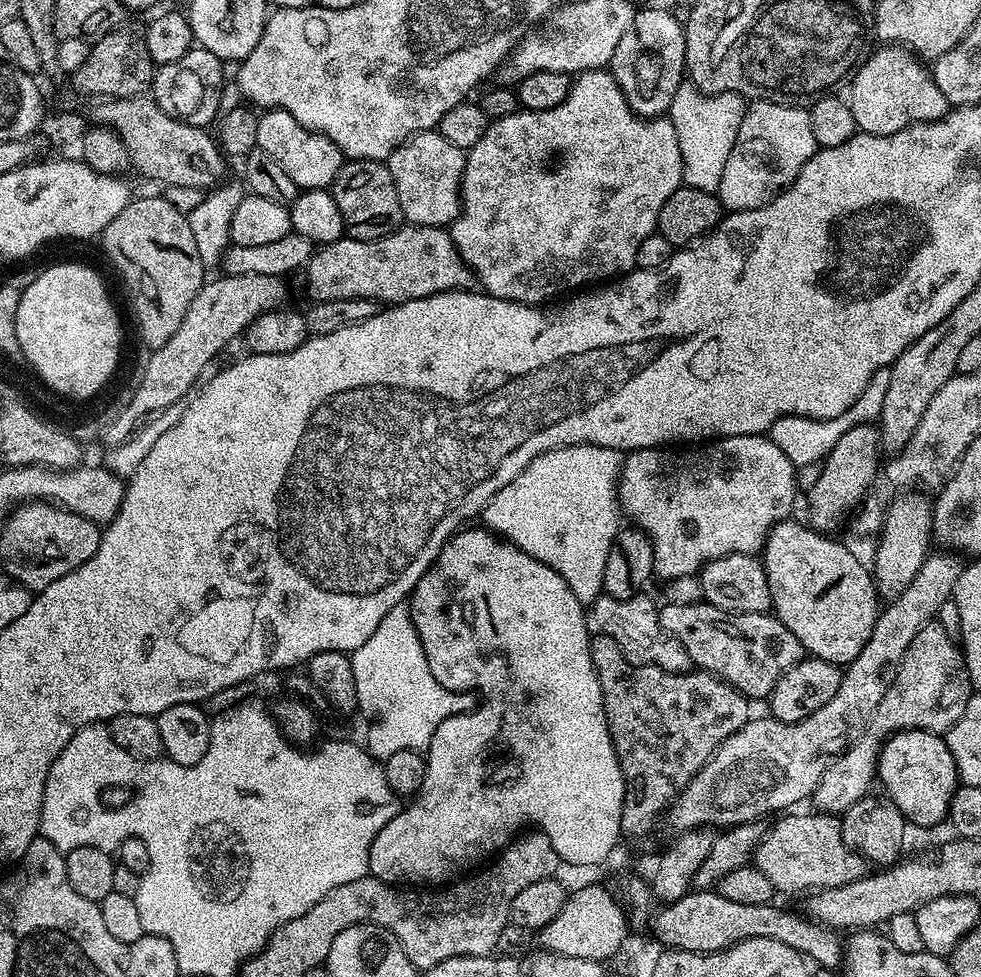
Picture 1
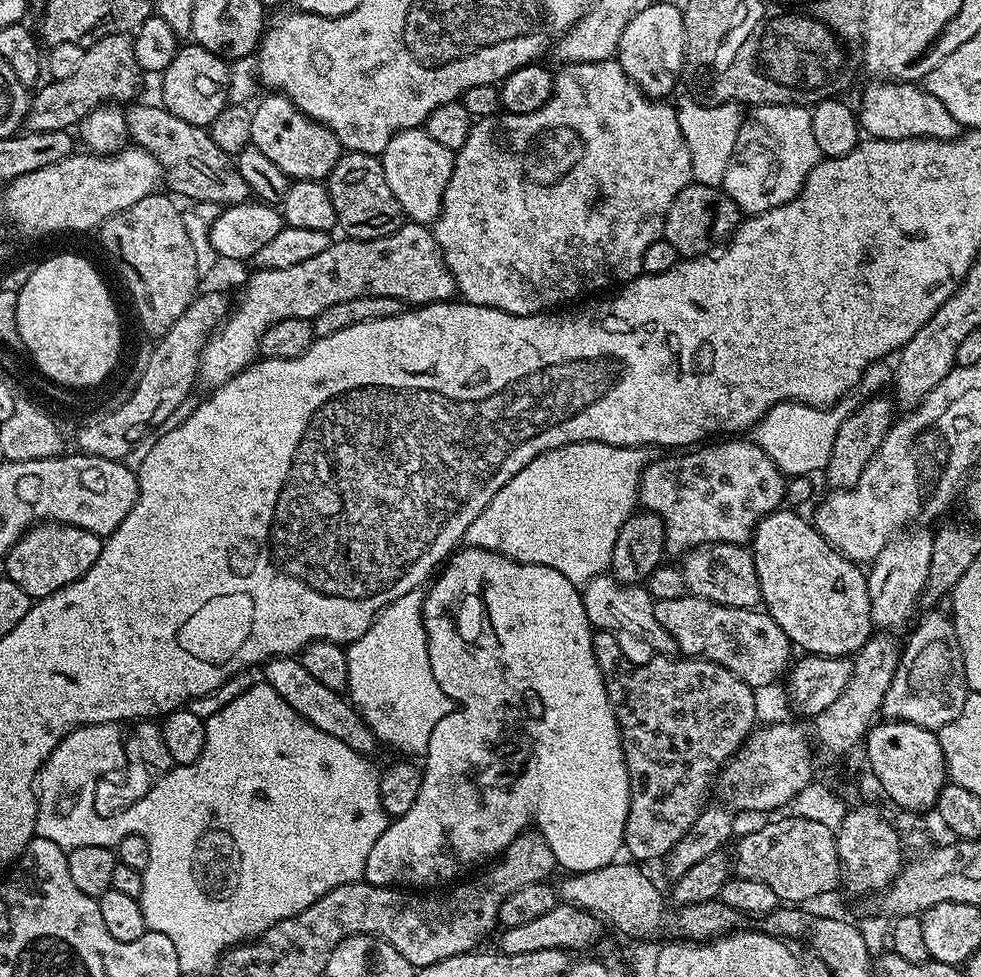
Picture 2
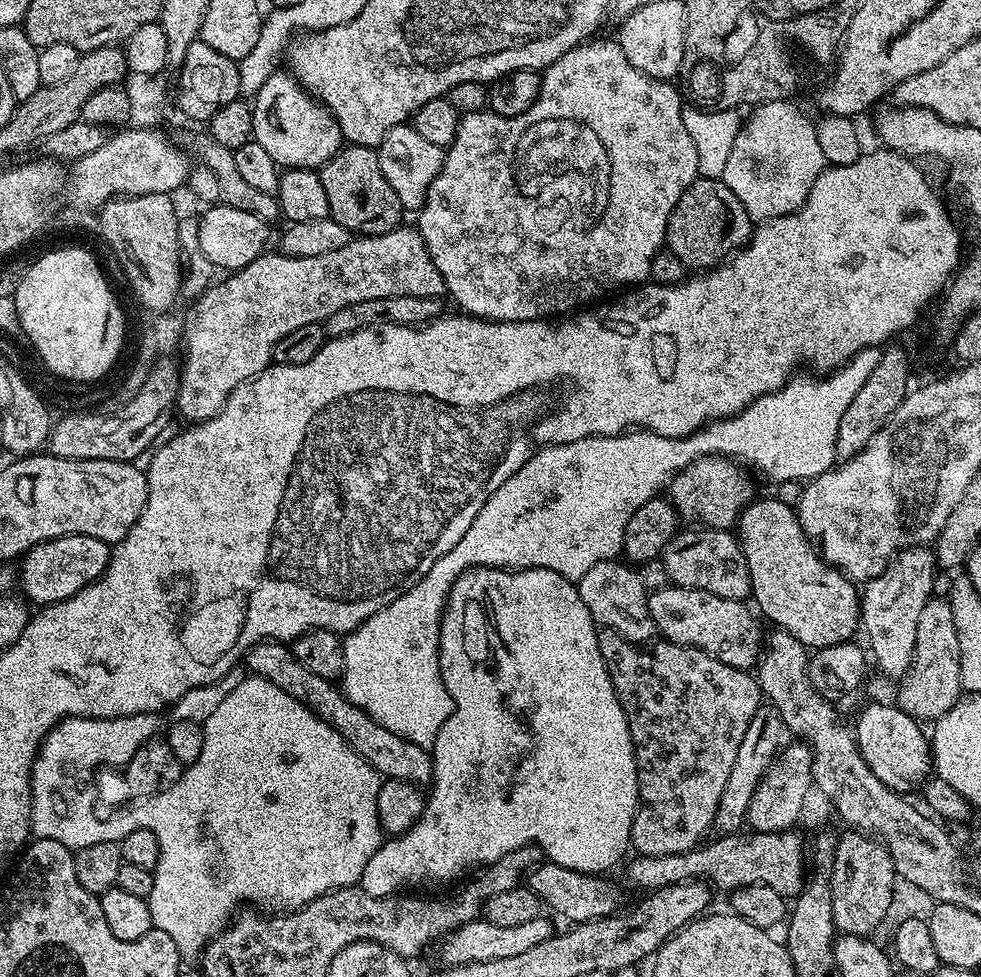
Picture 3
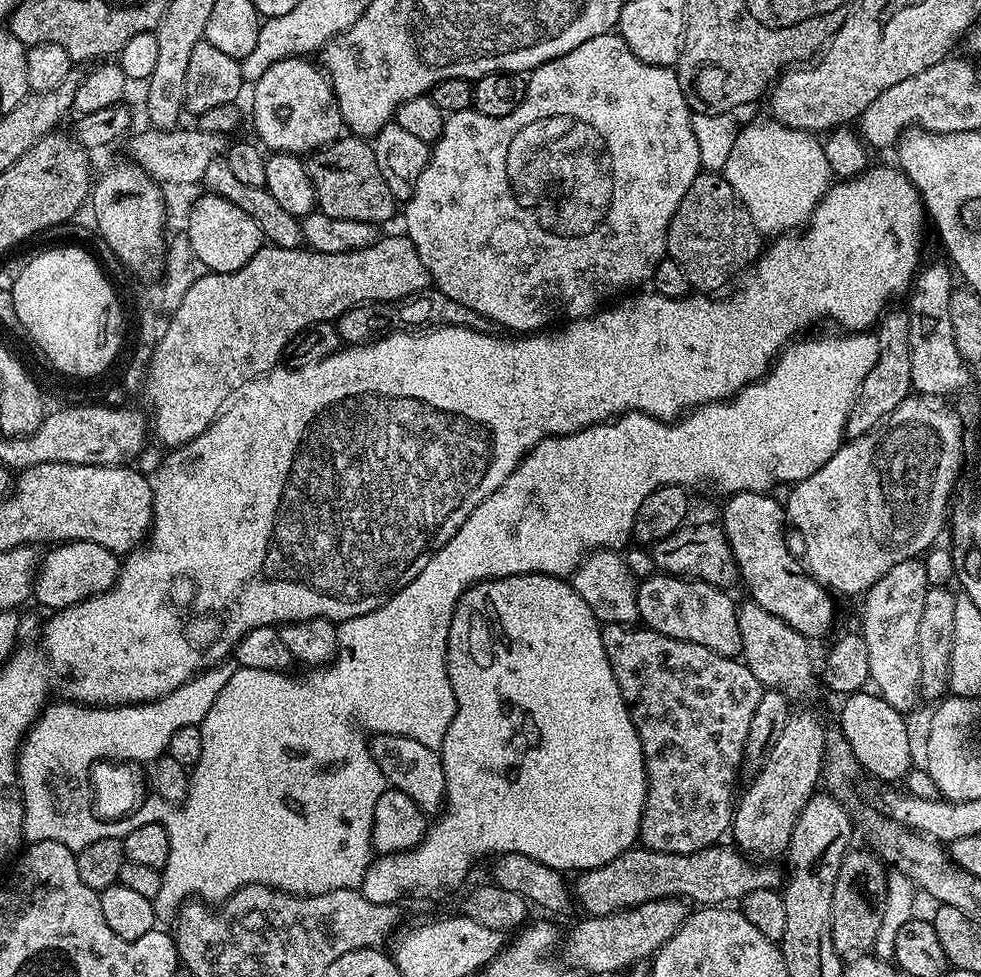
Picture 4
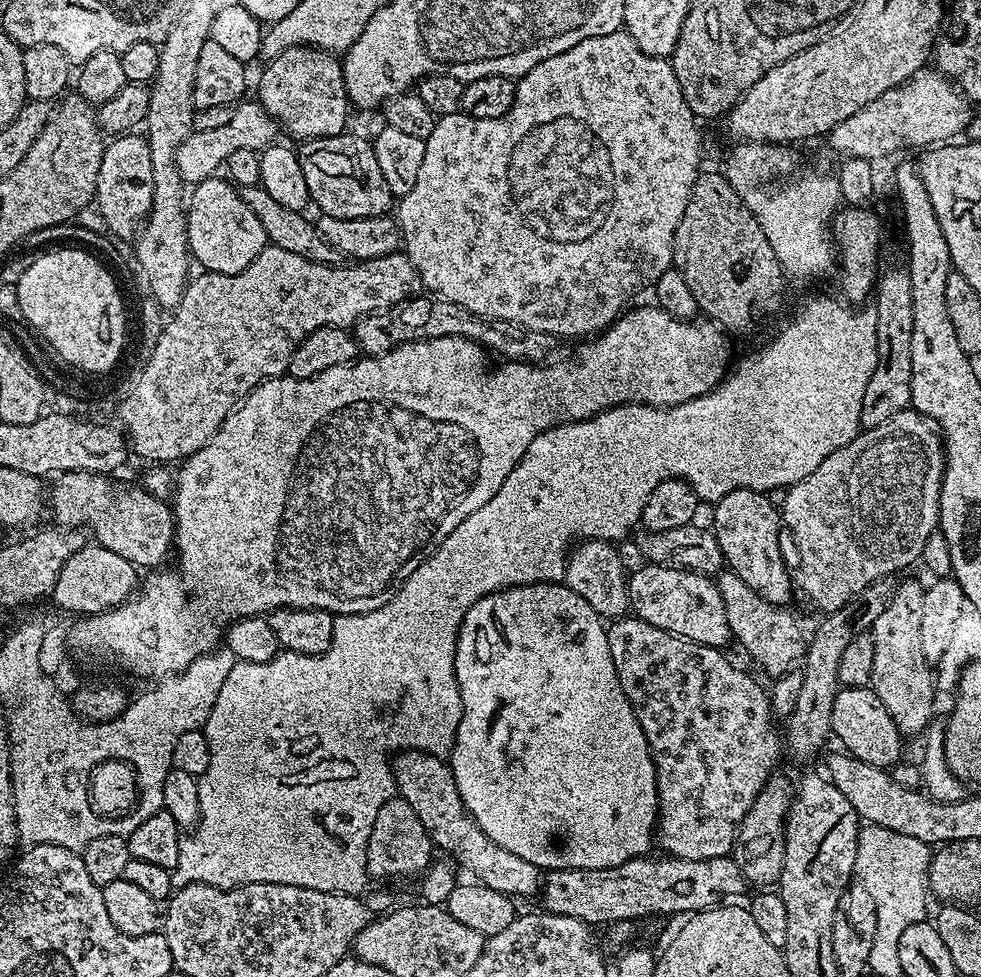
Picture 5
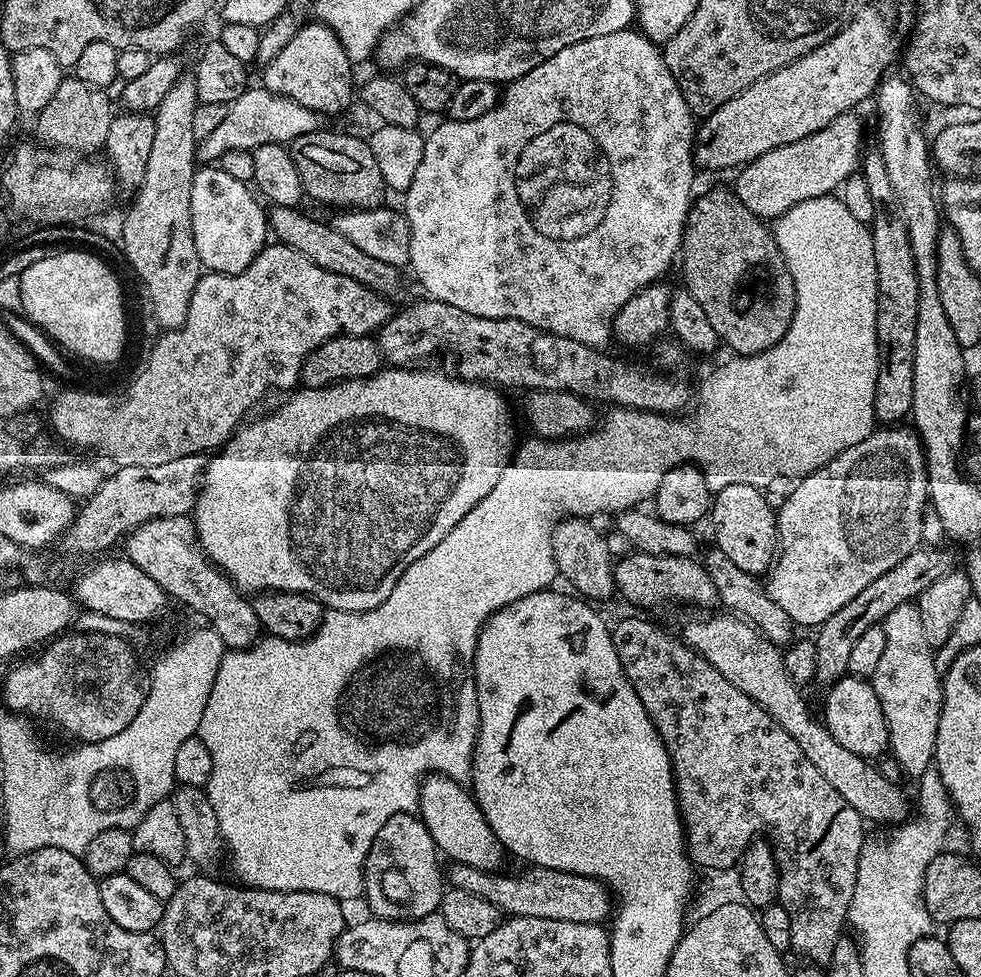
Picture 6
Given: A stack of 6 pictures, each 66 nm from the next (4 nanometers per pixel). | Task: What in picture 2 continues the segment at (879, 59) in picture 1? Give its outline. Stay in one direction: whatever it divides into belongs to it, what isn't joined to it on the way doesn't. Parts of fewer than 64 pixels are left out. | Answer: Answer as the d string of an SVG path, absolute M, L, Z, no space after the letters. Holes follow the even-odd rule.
M872 82L858 103L858 119L863 135L873 140L913 140L919 136L926 140L955 140L962 131L962 125L934 94L912 82Z

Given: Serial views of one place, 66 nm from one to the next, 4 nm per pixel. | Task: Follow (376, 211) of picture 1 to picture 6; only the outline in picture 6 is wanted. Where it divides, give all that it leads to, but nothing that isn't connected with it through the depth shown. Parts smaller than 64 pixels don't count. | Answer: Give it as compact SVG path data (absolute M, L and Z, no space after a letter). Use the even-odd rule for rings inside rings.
M317 130L310 134L302 134L294 138L290 151L294 158L294 166L298 166L298 178L302 178L302 186L310 201L317 200L320 204L333 204L336 210L363 210L375 208L386 195L382 170L378 170L378 161L374 159L374 150L370 150L367 139L359 140L348 132L324 132Z

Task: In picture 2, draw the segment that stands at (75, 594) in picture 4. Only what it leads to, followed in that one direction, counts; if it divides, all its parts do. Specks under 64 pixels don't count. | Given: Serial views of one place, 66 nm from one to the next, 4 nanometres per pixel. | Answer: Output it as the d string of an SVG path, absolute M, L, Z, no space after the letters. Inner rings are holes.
M41 522L25 532L24 537L3 557L2 564L8 571L5 572L7 579L22 586L28 596L49 596L54 594L54 590L62 590L62 586L70 586L70 582L82 578L82 574L98 562L101 543L101 537L90 530L69 524Z

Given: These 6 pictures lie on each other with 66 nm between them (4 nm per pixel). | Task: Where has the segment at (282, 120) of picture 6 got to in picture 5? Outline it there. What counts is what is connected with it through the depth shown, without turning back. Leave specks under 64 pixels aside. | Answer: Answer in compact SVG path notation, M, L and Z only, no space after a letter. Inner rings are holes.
M240 102L232 108L230 122L217 126L215 130L194 130L178 146L176 165L185 185L195 186L203 180L211 180L223 169L226 158L234 154L234 150L254 150L260 152L277 139L278 125L264 107L258 102L244 104Z

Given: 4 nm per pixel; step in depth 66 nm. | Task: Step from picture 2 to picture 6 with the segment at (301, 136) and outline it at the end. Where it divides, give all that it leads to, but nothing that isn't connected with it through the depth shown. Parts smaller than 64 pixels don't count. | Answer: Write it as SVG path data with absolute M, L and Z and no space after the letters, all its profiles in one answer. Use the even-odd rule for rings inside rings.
M319 22L311 23L300 26L282 52L262 68L262 84L268 91L290 98L298 106L304 106L306 110L314 110L321 117L328 118L338 115L354 100L354 61L348 57L336 35L327 26Z

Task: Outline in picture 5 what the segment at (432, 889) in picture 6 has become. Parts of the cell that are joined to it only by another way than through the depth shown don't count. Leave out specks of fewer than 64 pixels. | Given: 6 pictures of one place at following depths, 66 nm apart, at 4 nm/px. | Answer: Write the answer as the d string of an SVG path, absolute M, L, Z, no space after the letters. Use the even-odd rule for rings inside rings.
M393 798L386 801L382 810L378 810L378 818L374 818L374 826L370 830L370 838L366 846L366 866L369 877L388 880L391 876L419 877L428 871L433 863L434 845L426 834L426 826L414 814L410 802Z

